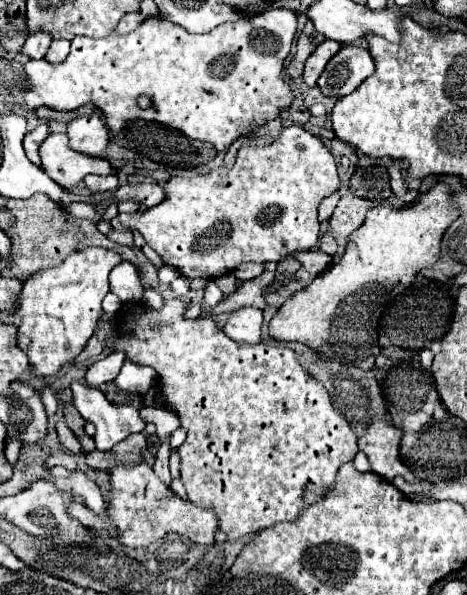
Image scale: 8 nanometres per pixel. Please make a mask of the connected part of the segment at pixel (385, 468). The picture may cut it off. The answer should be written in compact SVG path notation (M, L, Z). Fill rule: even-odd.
M375 417L365 435L359 439L359 449L369 457L373 473L387 481L401 475L405 481L415 483L413 473L399 459L399 439L401 431L389 419L383 421L381 417Z

